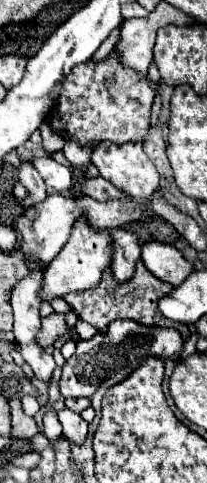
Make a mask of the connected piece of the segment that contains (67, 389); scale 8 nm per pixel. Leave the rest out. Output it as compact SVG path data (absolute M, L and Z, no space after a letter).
M118 319L108 327L108 333L98 333L90 341L78 341L76 353L62 367L60 393L62 397L92 397L102 381L110 379L114 373L122 371L128 363L138 363L146 357L172 357L182 351L182 337L176 329L166 327L144 327L128 319Z

